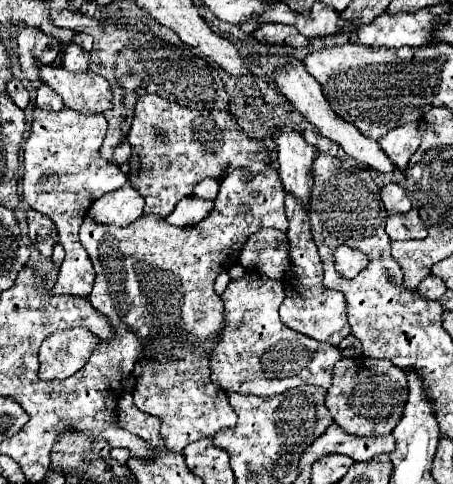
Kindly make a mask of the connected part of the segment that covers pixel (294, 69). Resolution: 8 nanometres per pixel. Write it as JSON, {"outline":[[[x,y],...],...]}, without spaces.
{"outline":[[[290,59],[290,63],[276,73],[276,83],[278,83],[280,91],[286,95],[286,99],[288,99],[324,137],[336,141],[336,143],[344,149],[344,153],[346,153],[348,157],[352,157],[352,159],[356,159],[356,161],[360,161],[360,163],[366,163],[366,165],[370,165],[372,169],[376,169],[376,171],[380,171],[380,173],[398,173],[398,169],[392,165],[390,159],[386,159],[386,153],[382,153],[382,149],[380,149],[380,145],[378,145],[376,141],[366,139],[366,135],[362,135],[354,125],[346,123],[344,119],[338,119],[338,115],[330,109],[330,103],[326,101],[320,83],[304,69],[302,61]]]}

